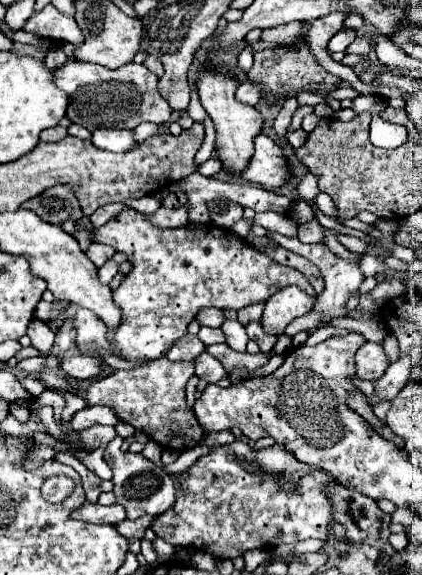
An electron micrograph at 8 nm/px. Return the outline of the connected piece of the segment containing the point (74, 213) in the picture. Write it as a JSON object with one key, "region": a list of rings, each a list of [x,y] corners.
{"region":[[[55,185],[47,189],[45,193],[25,201],[21,207],[37,213],[43,221],[49,223],[63,223],[65,219],[81,219],[81,207],[77,203],[77,197],[69,185]]]}

